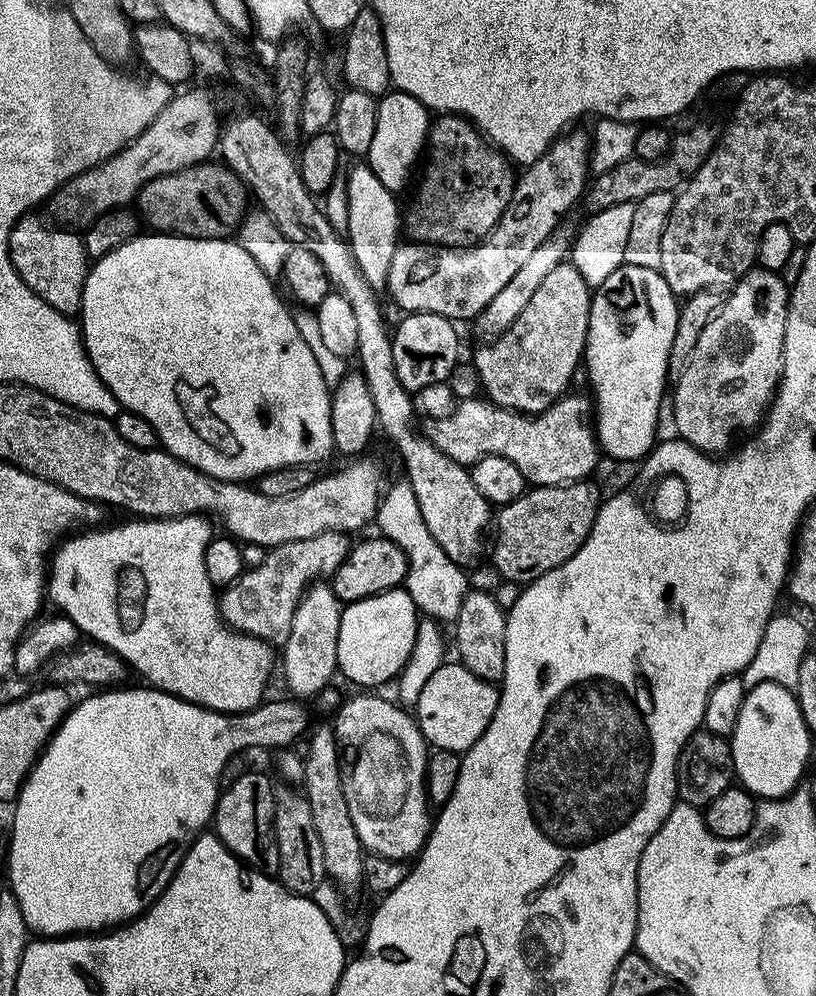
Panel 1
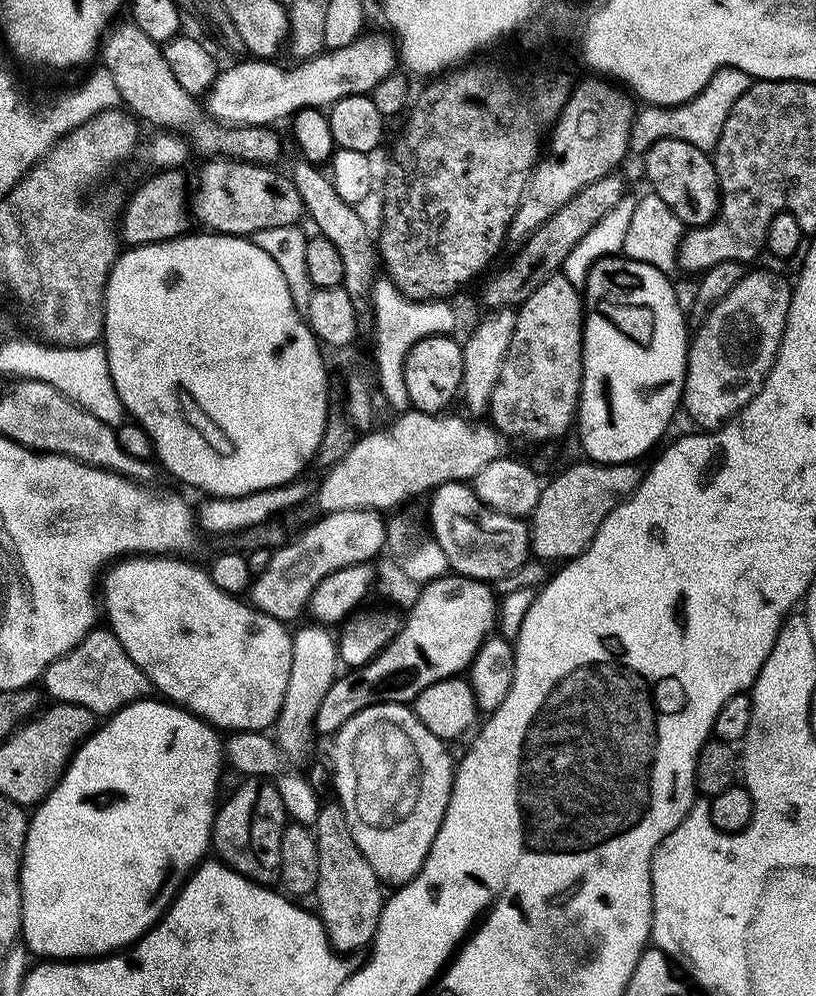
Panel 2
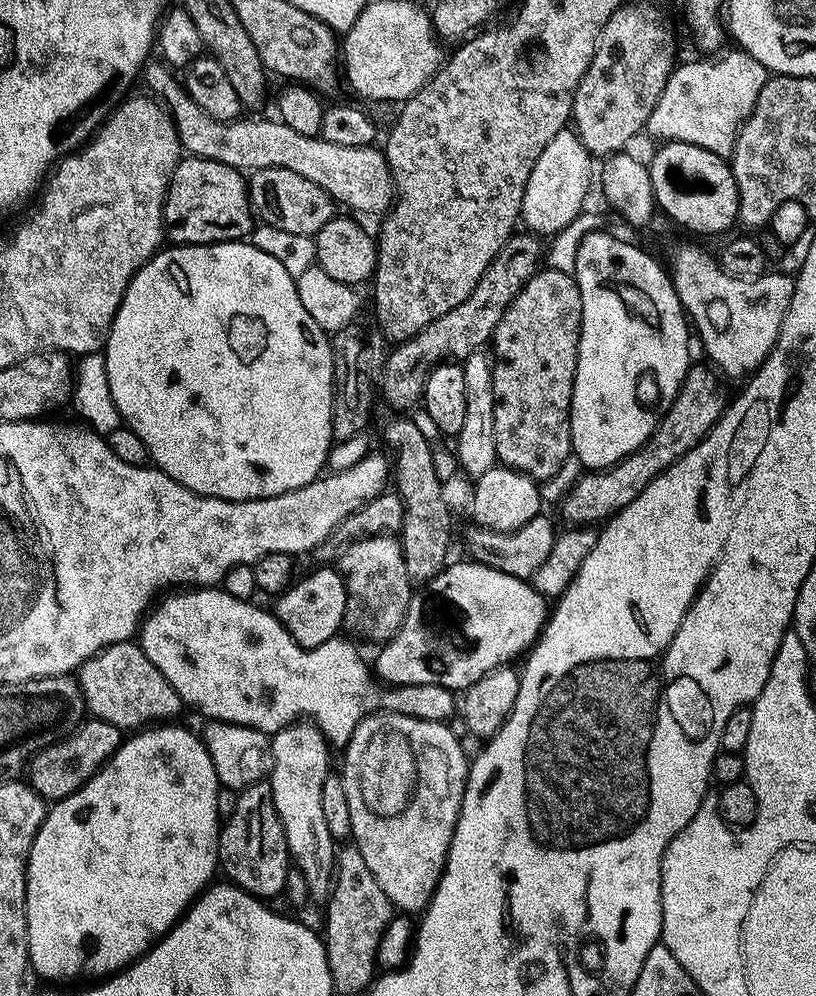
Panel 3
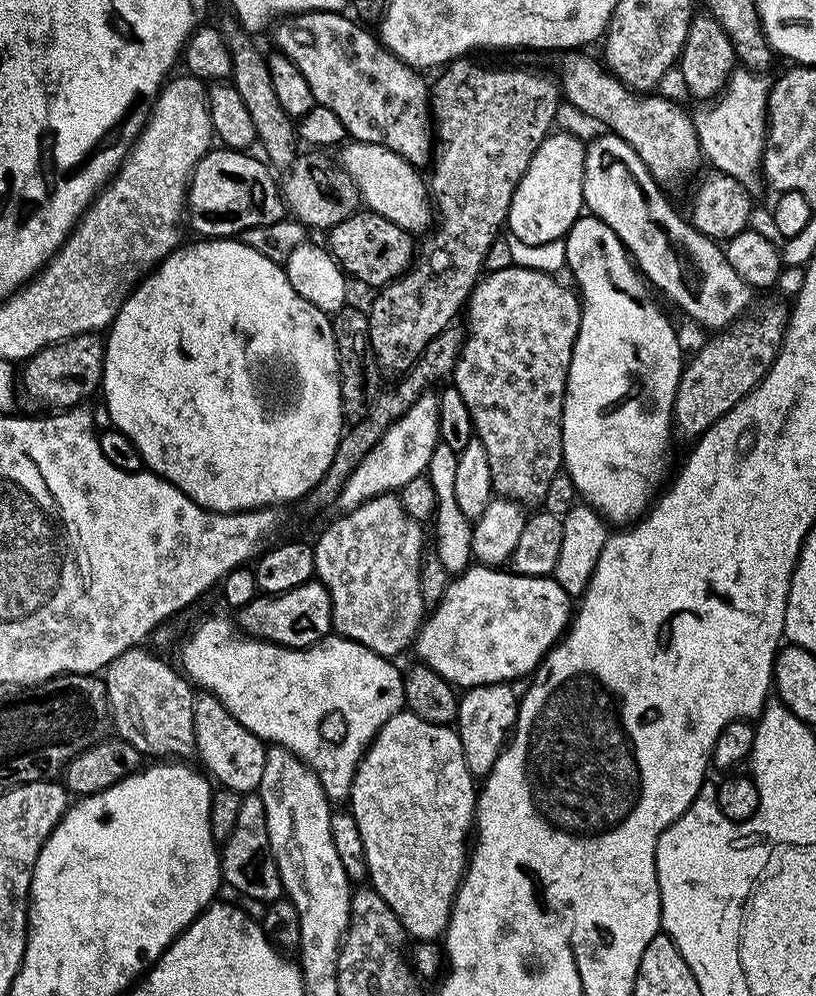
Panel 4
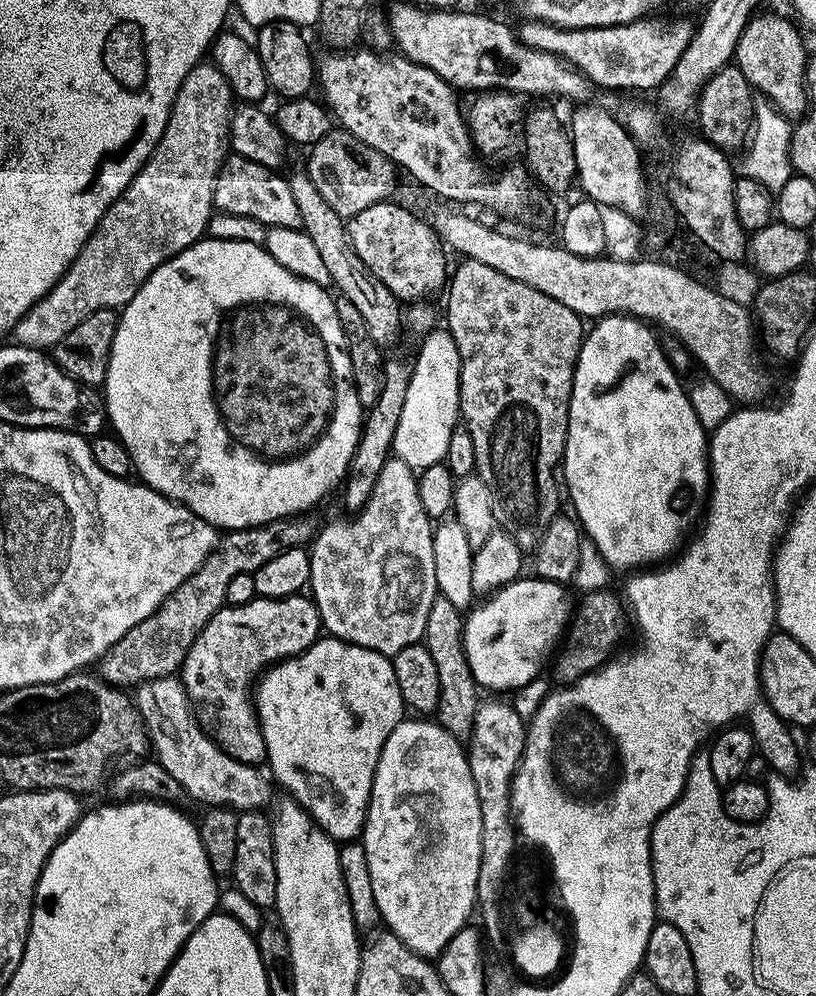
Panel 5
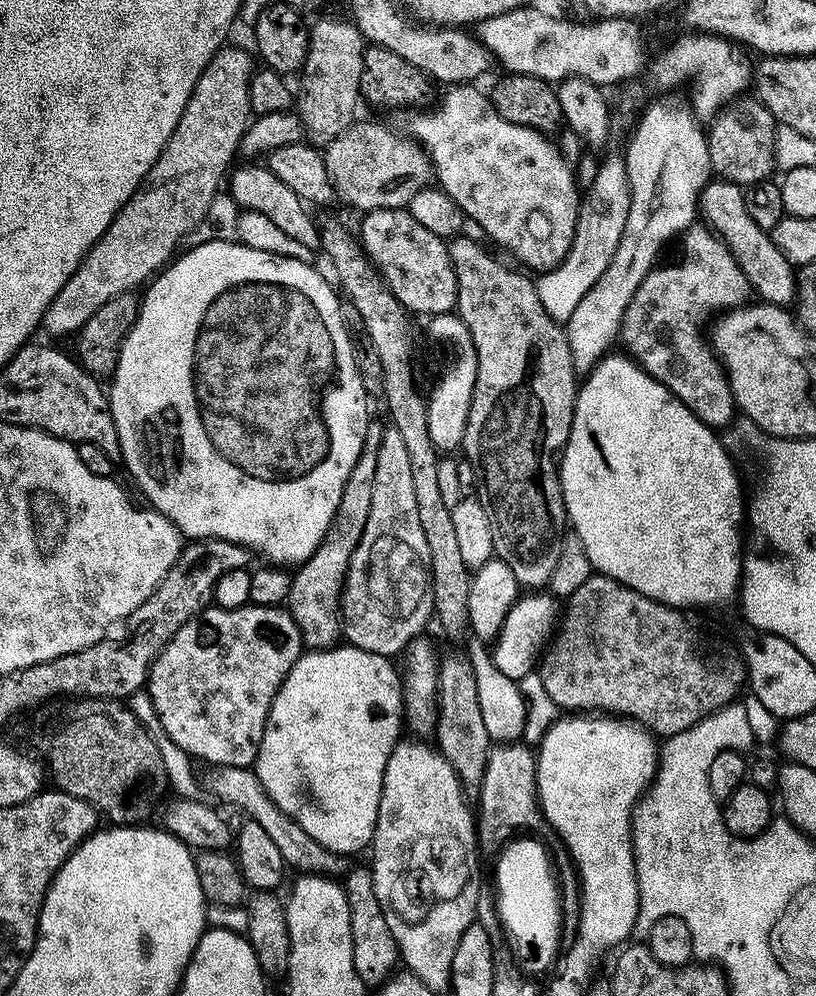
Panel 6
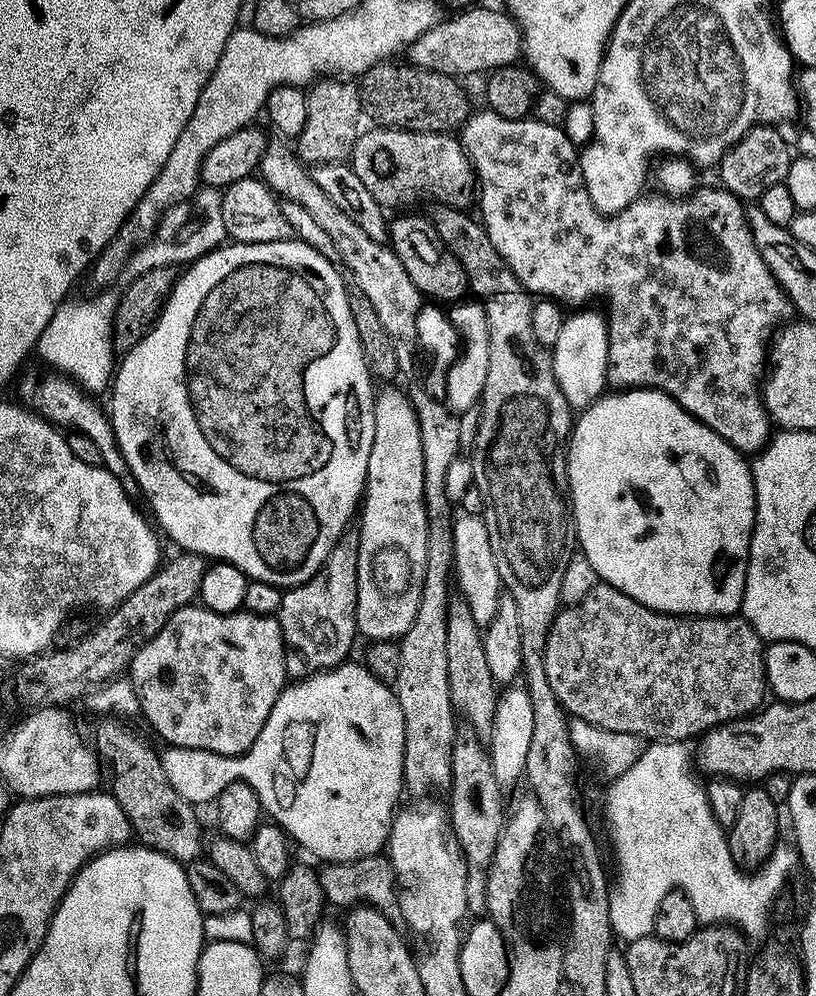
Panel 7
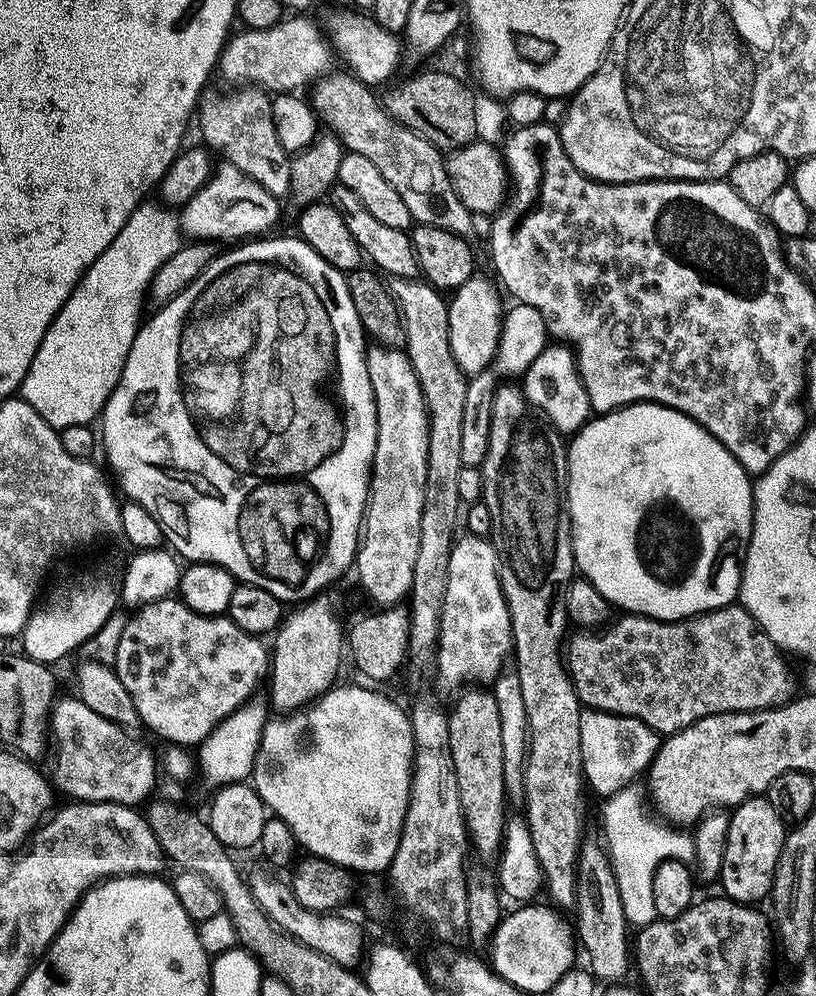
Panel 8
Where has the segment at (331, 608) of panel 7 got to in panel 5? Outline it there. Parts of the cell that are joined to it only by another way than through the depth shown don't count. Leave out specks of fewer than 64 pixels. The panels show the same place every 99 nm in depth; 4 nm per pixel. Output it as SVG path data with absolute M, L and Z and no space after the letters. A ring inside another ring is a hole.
M385 359L384 389L382 394L378 394L378 402L367 409L360 441L356 453L352 456L352 466L342 482L344 504L352 514L359 514L366 506L366 502L370 502L370 494L374 494L374 482L378 482L382 466L393 455L394 434L398 430L398 418L402 418L402 406L406 402L406 390L410 386L411 377L412 364L409 361Z

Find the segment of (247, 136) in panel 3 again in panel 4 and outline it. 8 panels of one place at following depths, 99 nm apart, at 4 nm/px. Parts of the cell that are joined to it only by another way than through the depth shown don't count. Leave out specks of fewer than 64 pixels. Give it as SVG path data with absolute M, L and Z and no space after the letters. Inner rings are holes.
M361 140L345 143L339 152L339 167L343 168L344 173L356 184L356 191L359 192L363 207L367 211L378 214L413 234L427 233L433 227L432 197L425 177L423 175L420 177L416 173L419 172L417 165L402 158L386 146L378 146Z

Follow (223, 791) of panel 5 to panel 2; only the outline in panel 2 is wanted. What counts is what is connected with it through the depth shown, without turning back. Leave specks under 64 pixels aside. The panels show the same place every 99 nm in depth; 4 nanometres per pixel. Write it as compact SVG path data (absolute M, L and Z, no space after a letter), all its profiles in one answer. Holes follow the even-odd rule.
M97 626L87 632L66 654L62 654L50 666L42 677L43 691L49 692L51 699L59 703L77 704L107 718L119 708L133 704L136 700L149 695L150 685L146 674L122 650L122 642L107 627Z

